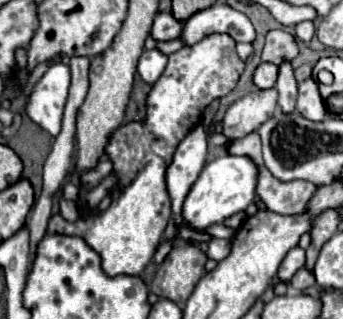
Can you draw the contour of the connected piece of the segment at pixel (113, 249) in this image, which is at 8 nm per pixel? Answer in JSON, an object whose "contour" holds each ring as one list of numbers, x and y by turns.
{"contour":[[210,34,204,40,200,40,198,44,184,46,182,50,170,54,164,74,160,76,160,80,152,86,152,92,148,94,146,124,140,124,140,122,122,124,110,136,106,152,110,154,112,162,114,162,114,172,118,174,118,186,114,190,112,204,106,208,106,212,102,212,96,218,80,218,78,222,72,222,72,224,66,222,60,214,56,214,48,222,48,232,82,238,90,248,94,248,94,252,98,252,98,256,102,260,102,270,110,278,120,276,120,274,140,276,144,272,144,268,150,264,150,260,162,240,162,234,168,226,168,220,170,220,170,196,166,192,164,176,166,176,166,168,174,156,174,150,180,144,180,140,194,126,200,124,204,108,212,100,226,96,236,86,242,72,244,72,244,62,238,58,236,42,228,34]]}

